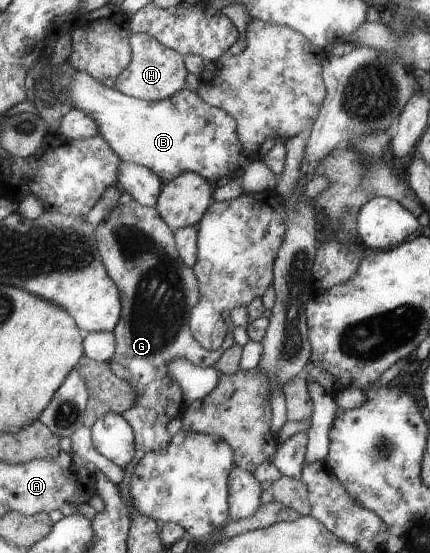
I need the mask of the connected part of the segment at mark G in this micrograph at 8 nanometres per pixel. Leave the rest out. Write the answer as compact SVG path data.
M123 194L119 204L115 206L104 221L95 231L95 241L98 244L98 252L102 257L102 263L106 271L113 278L115 284L121 290L122 314L121 322L112 331L115 337L116 349L109 363L119 371L119 379L126 380L135 389L138 402L135 407L124 411L122 416L134 428L137 453L129 468L125 470L125 479L133 475L133 467L136 466L147 454L162 452L170 446L172 435L167 431L167 425L172 419L181 416L183 405L182 388L179 383L167 371L167 363L175 357L183 357L198 367L211 367L222 358L226 349L234 345L234 328L230 313L223 315L228 334L223 346L217 350L207 351L197 340L189 328L189 315L199 304L199 283L192 268L187 267L177 255L175 249L173 229L169 227L159 216L156 207L143 207L136 203L128 194Z

